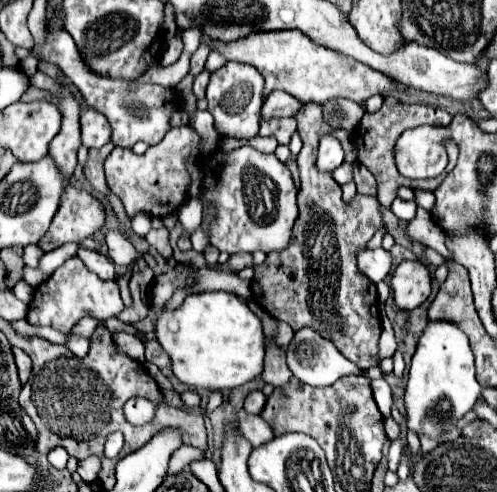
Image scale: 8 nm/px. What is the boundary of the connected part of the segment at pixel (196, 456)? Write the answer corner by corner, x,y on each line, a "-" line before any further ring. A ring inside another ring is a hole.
181,446
181,448
177,448
177,450
173,452
165,476
179,474
187,464
191,464
191,462
195,462
195,460
203,460
203,458
205,458
205,456
201,456
201,450
191,448
191,446

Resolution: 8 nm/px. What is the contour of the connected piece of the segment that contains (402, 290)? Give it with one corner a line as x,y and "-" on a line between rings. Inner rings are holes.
405,260
397,266
391,278
395,304
401,310
415,310
431,294
431,270
421,260

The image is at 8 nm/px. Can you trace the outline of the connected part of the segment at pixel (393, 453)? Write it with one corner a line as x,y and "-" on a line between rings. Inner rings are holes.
397,438
391,442
391,448
389,448
389,470
393,472
397,472
397,464
401,458
401,446
403,446
403,440

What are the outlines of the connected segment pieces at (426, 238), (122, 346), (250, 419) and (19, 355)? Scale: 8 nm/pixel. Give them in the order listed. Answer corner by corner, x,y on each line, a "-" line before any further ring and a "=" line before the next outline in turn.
417,208
417,216
409,222
409,236
411,240
419,240
427,248
437,250
441,256
449,256
449,250
445,248
445,232
437,228
431,214
423,208
=
117,332
113,336
113,344
115,344
117,352
127,354
129,358
133,358
137,362
145,362
145,356
143,356
145,346
137,336
131,336
131,334
125,334
125,332
=
245,410
239,412
239,430
253,444
253,448
257,448
257,446
261,446
261,444
265,444
265,442
275,438
273,428
261,416
247,414
=
13,348
13,356
15,356
19,380
21,380
21,384
25,384
27,378
29,378
29,374
31,374
31,360
29,360
29,356
27,356
23,350
19,350
19,348

